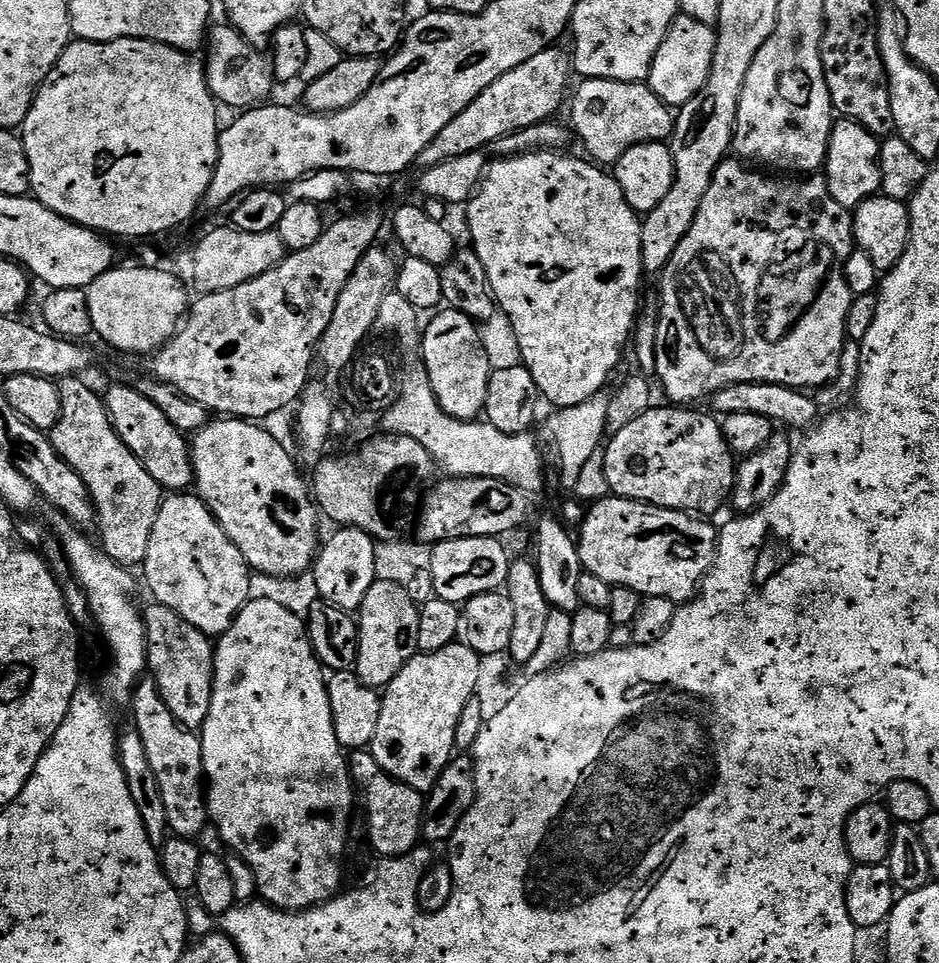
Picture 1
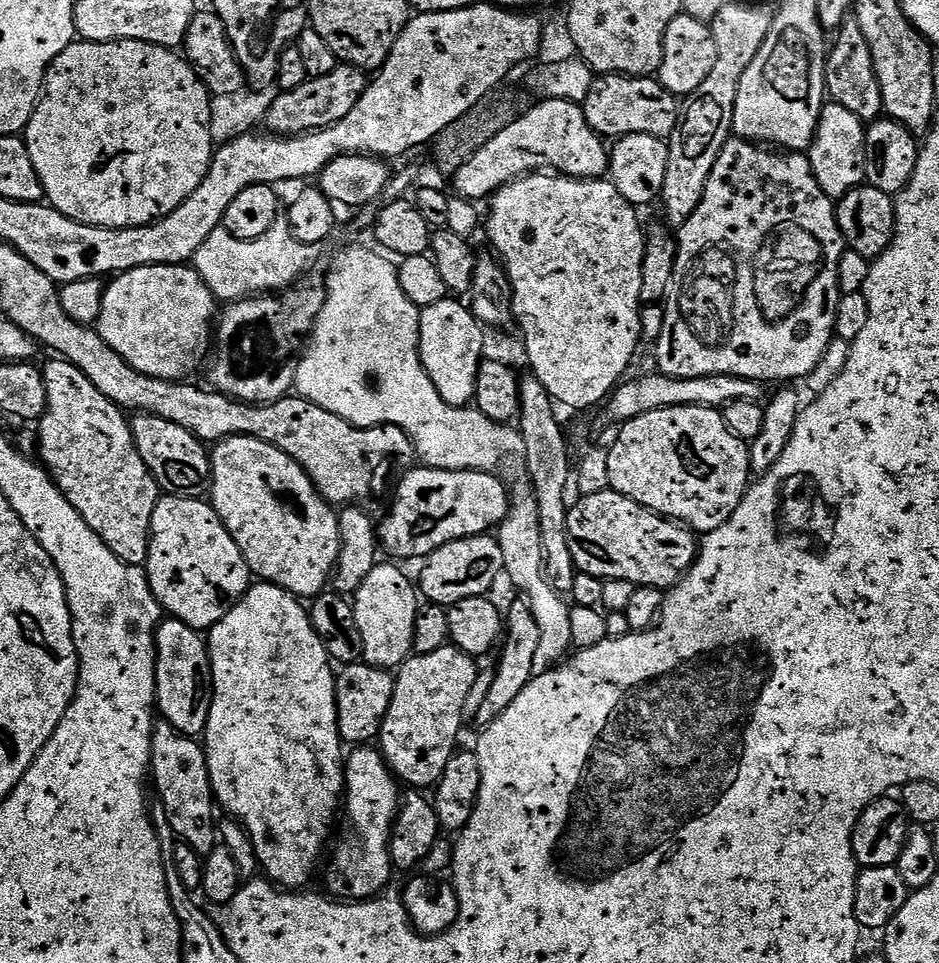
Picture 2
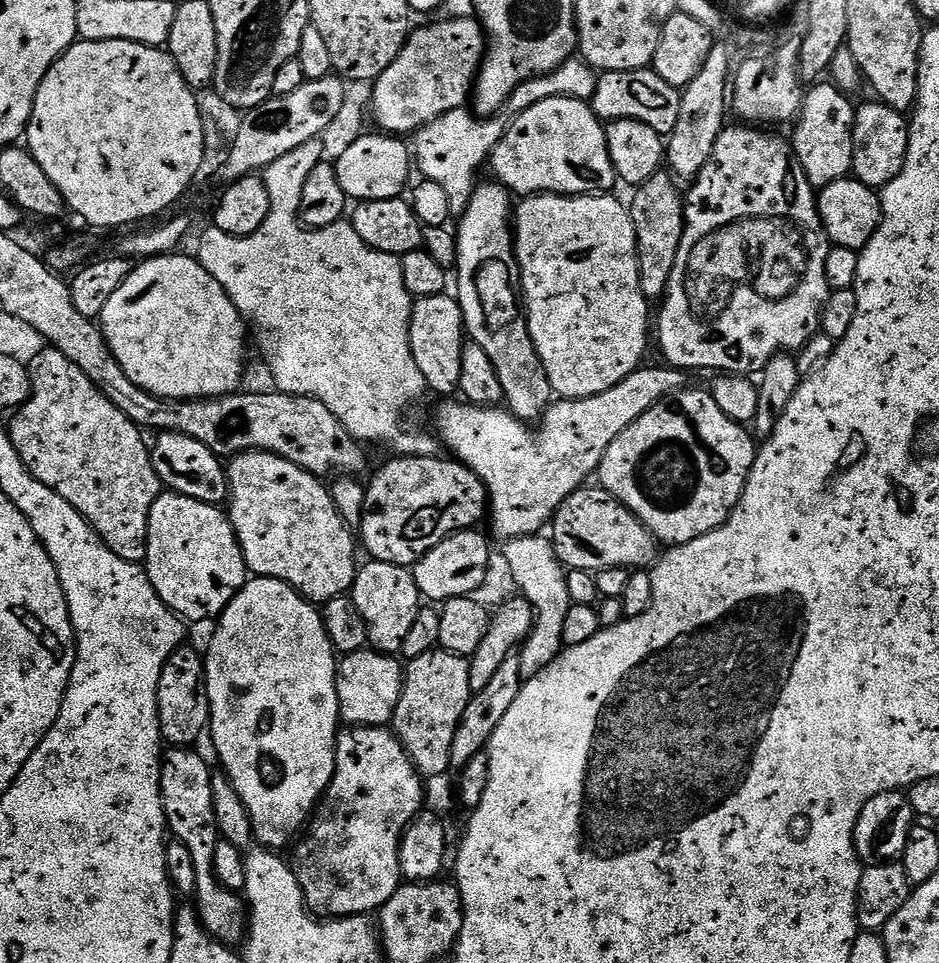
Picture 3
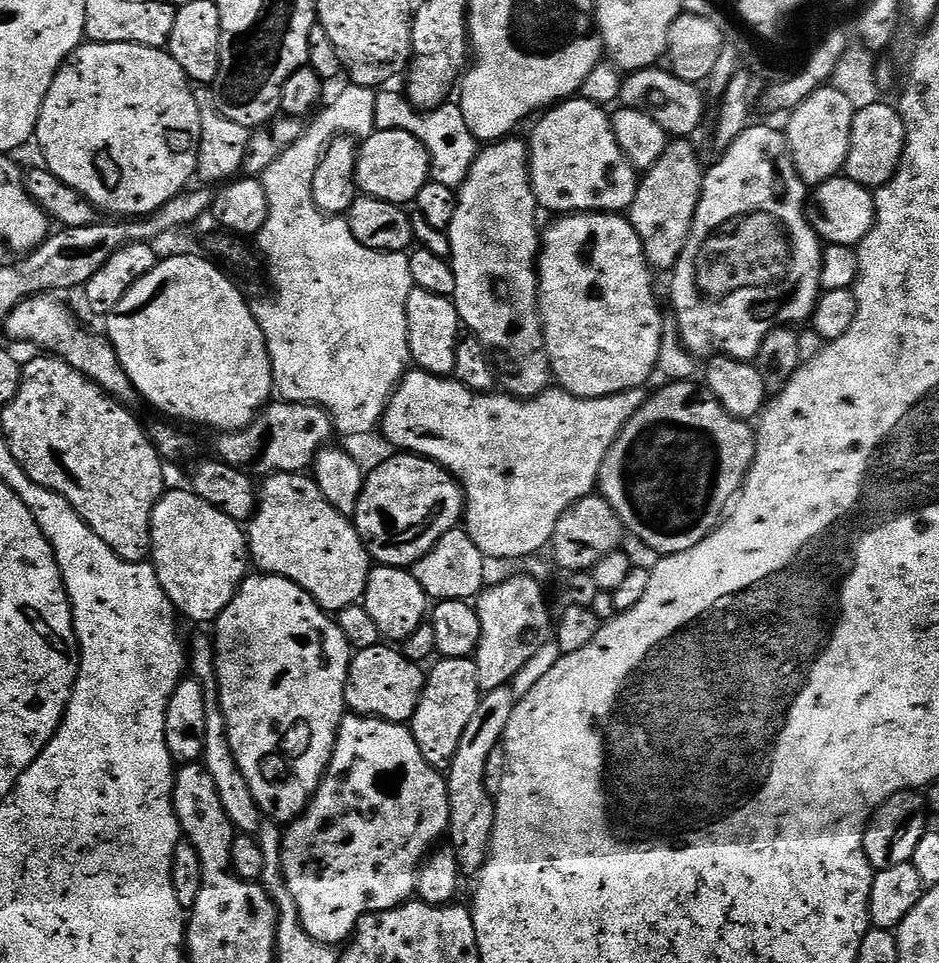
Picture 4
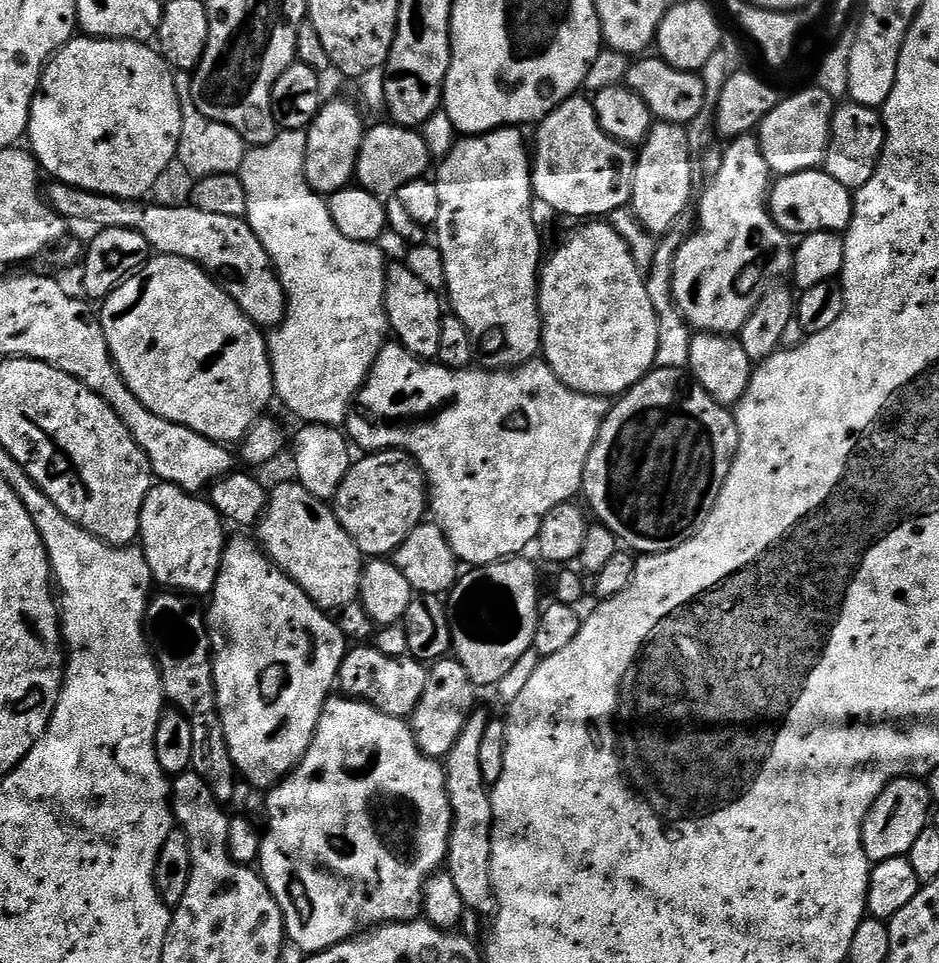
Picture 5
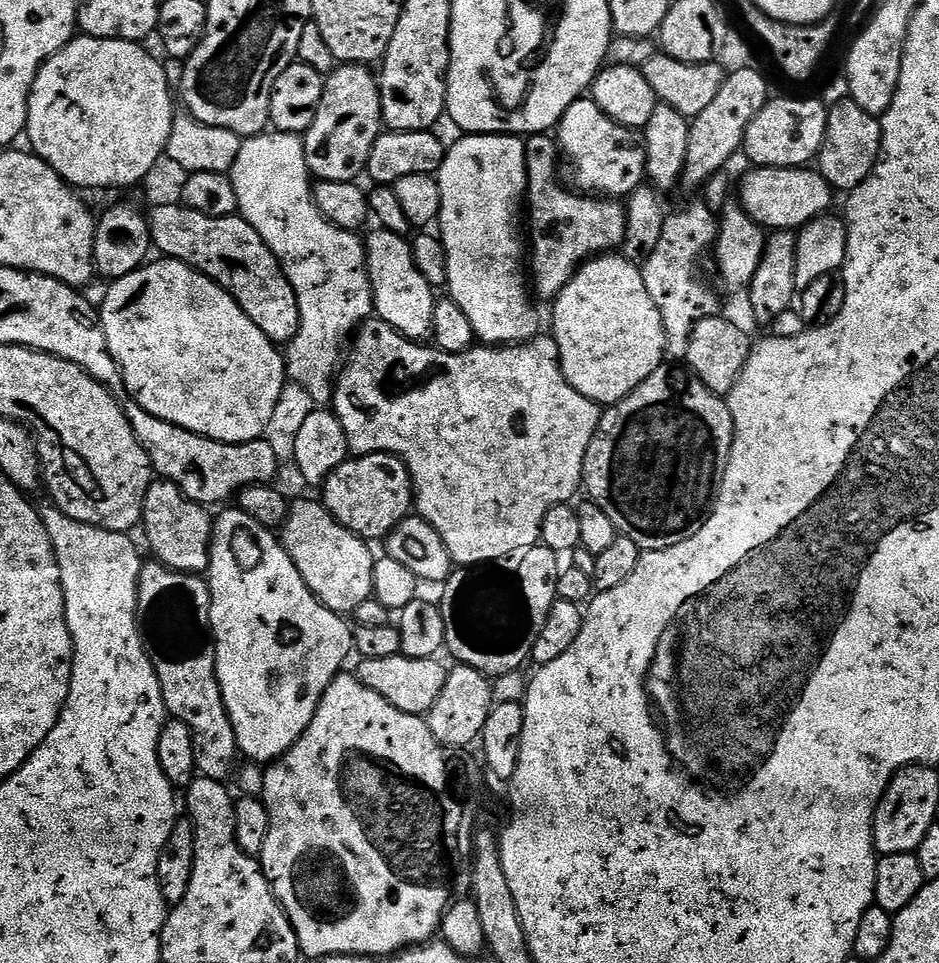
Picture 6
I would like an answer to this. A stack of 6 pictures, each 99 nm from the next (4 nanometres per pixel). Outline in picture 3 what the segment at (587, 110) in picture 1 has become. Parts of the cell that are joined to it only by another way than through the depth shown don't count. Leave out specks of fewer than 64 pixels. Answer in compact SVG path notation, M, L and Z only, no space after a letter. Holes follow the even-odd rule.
M651 67L635 68L633 72L603 73L596 81L590 103L601 121L637 120L662 134L670 134L678 122L681 95L681 89L670 86Z

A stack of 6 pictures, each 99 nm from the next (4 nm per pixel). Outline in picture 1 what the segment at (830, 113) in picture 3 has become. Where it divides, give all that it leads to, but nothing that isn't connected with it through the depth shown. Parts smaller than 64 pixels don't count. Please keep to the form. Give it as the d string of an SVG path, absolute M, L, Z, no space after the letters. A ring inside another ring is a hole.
M840 118L833 123L828 143L828 158L822 175L827 180L830 194L834 202L838 202L838 206L855 210L862 202L880 192L880 145L878 137L870 134L870 130L858 126L858 122Z

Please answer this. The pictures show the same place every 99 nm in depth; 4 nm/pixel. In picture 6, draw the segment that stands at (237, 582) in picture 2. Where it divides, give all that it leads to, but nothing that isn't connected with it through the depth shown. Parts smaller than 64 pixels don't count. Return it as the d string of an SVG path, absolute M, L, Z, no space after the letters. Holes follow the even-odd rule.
M163 478L148 487L144 503L142 529L148 535L148 544L159 563L165 564L173 572L207 573L212 545L213 517L203 504L195 504L184 495L184 491Z

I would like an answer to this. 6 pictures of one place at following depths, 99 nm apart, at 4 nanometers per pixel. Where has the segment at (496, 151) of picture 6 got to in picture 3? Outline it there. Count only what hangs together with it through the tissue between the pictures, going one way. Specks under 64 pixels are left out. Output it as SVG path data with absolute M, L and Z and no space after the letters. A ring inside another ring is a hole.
M477 183L463 216L459 217L460 228L455 229L454 295L460 301L471 343L482 346L490 362L494 362L494 370L498 370L507 411L517 420L536 422L553 403L554 393L530 338L528 317L522 307L514 243L514 200L503 184L491 183Z

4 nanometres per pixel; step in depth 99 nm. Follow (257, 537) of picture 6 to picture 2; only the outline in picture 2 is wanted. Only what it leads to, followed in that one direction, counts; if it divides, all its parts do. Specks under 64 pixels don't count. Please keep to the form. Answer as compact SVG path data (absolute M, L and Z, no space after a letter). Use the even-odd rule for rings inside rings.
M256 582L248 593L235 604L226 615L207 633L208 657L212 663L212 705L208 715L208 725L202 733L204 753L208 755L208 773L212 783L212 794L217 805L225 808L227 815L236 820L248 832L254 842L256 859L263 875L273 884L284 890L300 890L312 880L316 867L320 864L320 855L325 855L326 845L332 832L332 819L342 804L344 794L345 749L342 747L336 713L336 672L322 638L314 630L312 618L307 607L285 588L276 584Z

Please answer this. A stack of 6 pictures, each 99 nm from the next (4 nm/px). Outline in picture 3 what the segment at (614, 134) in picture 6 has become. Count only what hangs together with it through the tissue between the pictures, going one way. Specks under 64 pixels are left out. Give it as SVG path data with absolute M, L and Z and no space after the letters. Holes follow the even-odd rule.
M569 96L546 98L530 110L523 112L518 119L508 125L503 138L492 151L490 168L496 171L495 179L517 197L539 196L590 196L608 194L618 184L614 162L608 149L608 134L591 103L575 100Z

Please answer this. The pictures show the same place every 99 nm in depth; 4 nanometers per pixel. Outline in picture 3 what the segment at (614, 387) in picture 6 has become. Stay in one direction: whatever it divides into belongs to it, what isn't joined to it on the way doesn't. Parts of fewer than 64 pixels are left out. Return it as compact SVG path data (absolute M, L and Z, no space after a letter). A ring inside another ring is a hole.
M593 194L590 196L539 196L523 197L514 208L514 243L516 246L516 264L520 268L520 287L522 289L522 307L528 317L530 338L538 350L538 358L550 378L550 386L557 397L565 400L581 400L594 394L618 386L622 378L641 367L644 351L648 348L648 307L650 301L644 296L639 285L639 258L636 249L635 226L627 203L615 200L612 194Z

